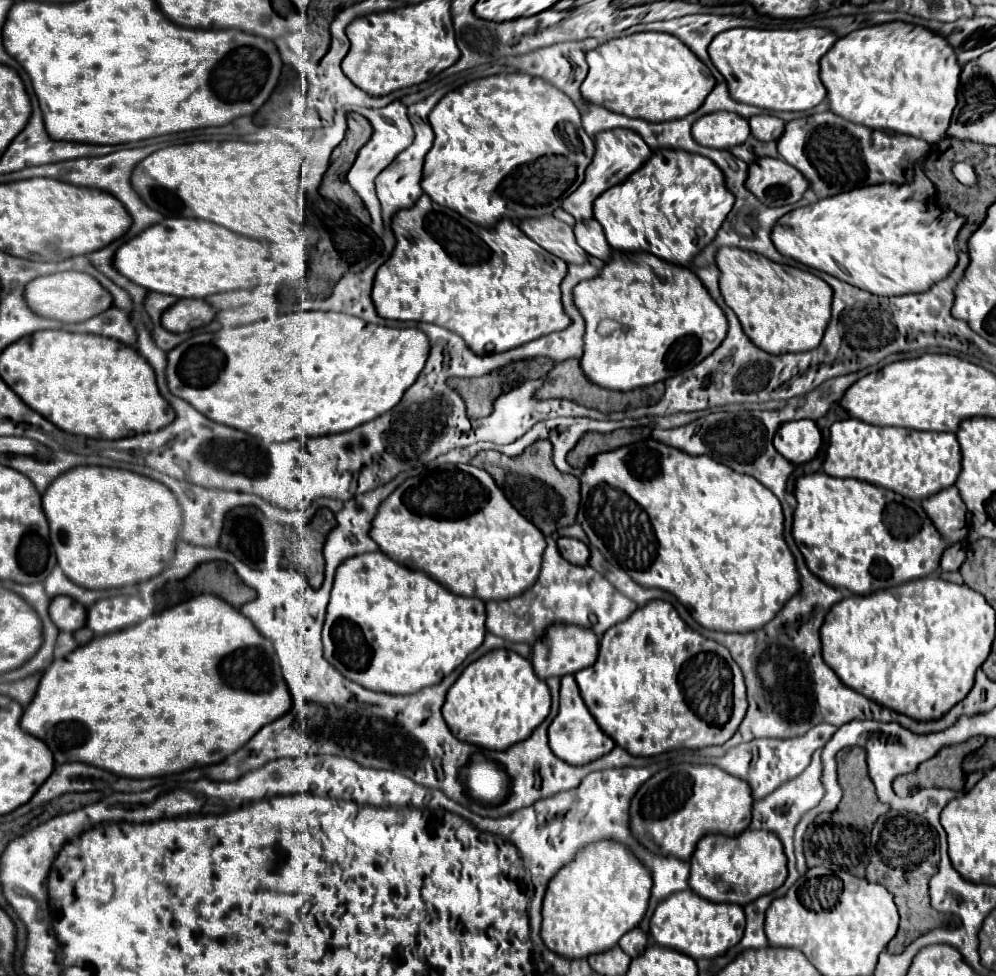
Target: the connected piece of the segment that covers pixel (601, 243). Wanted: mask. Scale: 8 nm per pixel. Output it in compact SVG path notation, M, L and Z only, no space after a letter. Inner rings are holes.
M588 219L588 221L578 221L574 225L574 233L578 239L578 245L592 257L602 259L604 263L610 261L612 257L612 247L608 245L606 237L604 237L604 229L596 219Z

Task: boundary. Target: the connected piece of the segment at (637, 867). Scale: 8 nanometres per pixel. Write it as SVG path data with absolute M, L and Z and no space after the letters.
M612 841L590 843L548 883L540 937L552 953L566 959L586 959L610 951L626 931L638 927L642 921L650 889L652 879L648 869L628 847Z

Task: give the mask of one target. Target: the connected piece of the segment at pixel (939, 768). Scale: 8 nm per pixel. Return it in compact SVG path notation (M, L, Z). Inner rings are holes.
M974 737L960 745L944 747L936 757L924 761L914 773L902 775L894 779L896 795L908 795L912 789L920 787L944 787L952 791L962 791L964 787L964 773L962 773L962 759L966 755L966 745L980 743L980 737Z

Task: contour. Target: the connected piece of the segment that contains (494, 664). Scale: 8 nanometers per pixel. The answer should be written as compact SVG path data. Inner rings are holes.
M496 649L470 663L450 687L442 707L450 731L460 741L494 751L504 751L514 743L524 741L548 717L548 713L548 685L536 677L528 659L508 649Z

